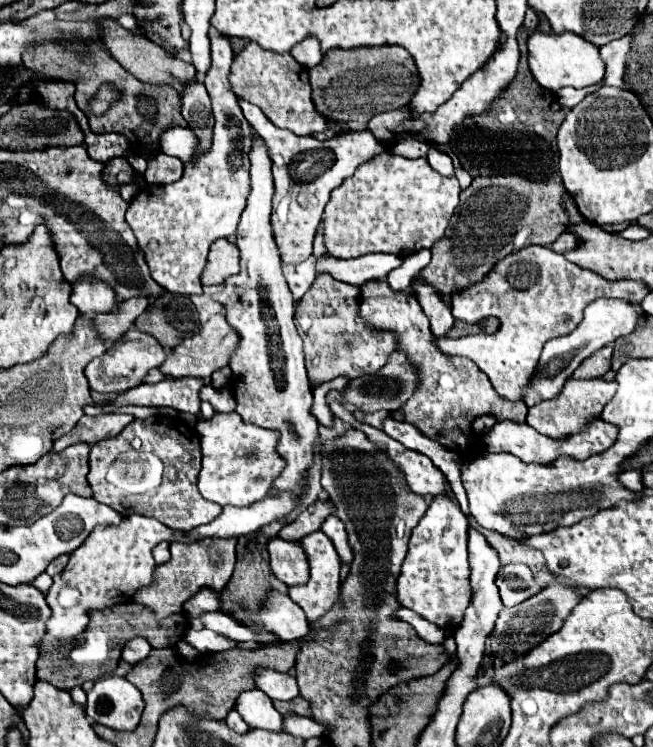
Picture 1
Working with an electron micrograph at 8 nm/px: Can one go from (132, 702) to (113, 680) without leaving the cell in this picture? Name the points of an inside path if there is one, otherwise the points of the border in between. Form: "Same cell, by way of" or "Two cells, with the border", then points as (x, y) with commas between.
Same cell, by way of (122, 693)

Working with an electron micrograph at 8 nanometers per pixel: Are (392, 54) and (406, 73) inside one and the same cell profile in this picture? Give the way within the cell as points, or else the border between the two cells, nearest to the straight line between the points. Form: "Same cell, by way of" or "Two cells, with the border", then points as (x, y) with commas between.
Same cell, by way of (397, 70)

